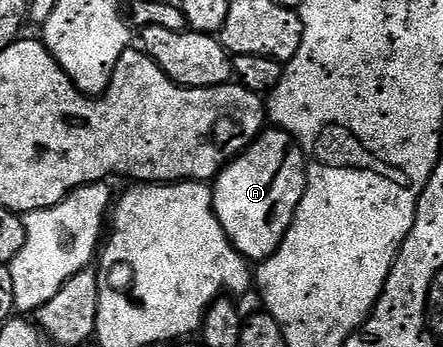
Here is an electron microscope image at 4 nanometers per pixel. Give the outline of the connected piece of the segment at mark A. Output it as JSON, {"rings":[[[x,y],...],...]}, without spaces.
{"rings":[[[278,129],[260,131],[253,142],[215,176],[215,212],[229,241],[244,259],[262,261],[275,252],[297,213],[297,205],[301,205],[306,188],[307,157],[289,132]]]}

